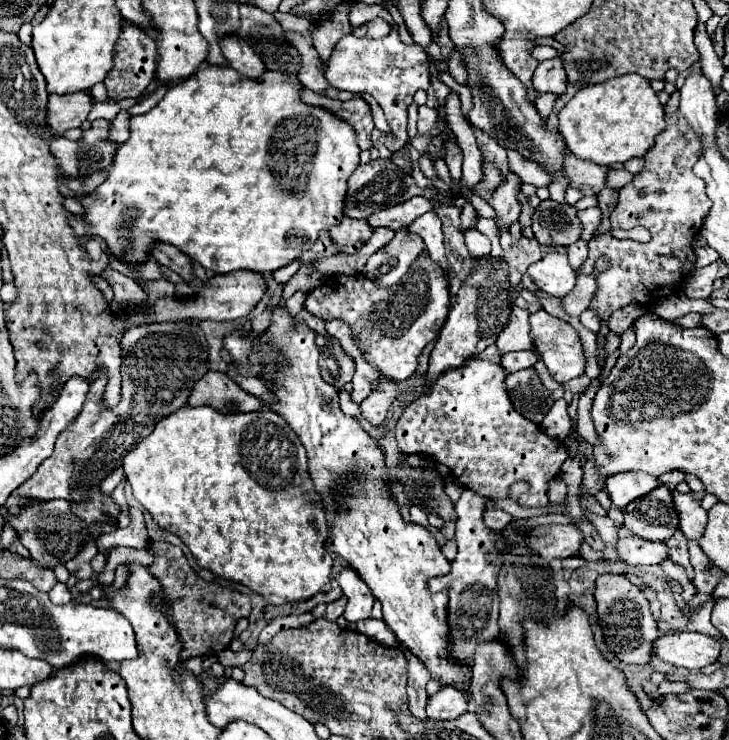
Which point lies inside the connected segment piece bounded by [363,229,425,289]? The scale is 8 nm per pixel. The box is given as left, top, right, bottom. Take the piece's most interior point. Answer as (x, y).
(386, 267)

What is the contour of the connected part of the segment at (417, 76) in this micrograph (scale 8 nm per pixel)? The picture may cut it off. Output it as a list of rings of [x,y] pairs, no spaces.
[[[359,3],[351,11],[349,21],[351,21],[351,27],[359,27],[361,23],[367,23],[375,17],[381,17],[391,25],[389,37],[385,37],[381,41],[373,41],[373,39],[355,37],[353,33],[345,35],[333,47],[333,53],[325,67],[325,77],[337,89],[345,89],[345,91],[355,89],[357,93],[369,93],[371,97],[377,99],[379,107],[385,113],[387,123],[391,125],[391,135],[387,135],[385,145],[389,151],[395,153],[395,151],[403,149],[403,145],[407,143],[407,107],[413,103],[415,91],[429,87],[429,77],[431,77],[429,63],[431,61],[421,45],[405,45],[399,41],[397,25],[395,25],[393,17],[389,15],[387,9],[383,9],[379,5]]]

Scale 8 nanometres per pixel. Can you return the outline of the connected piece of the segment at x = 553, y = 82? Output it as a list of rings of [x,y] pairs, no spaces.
[[[553,57],[553,59],[541,61],[539,67],[535,69],[533,83],[539,93],[551,91],[555,95],[563,95],[565,87],[567,87],[567,71],[565,71],[563,57],[557,57],[557,59]]]

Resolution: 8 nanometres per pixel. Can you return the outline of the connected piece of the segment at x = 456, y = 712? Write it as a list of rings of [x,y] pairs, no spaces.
[[[443,685],[435,695],[427,699],[429,719],[457,719],[469,709],[469,699],[455,685]]]

